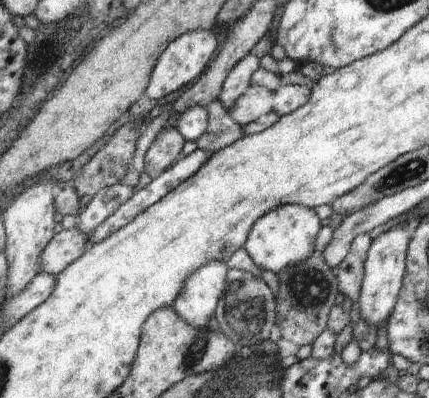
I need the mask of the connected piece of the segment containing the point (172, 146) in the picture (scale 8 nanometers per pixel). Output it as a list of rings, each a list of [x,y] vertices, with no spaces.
[[[165,126],[145,154],[145,171],[150,178],[160,176],[172,162],[180,158],[185,140],[176,127]]]

